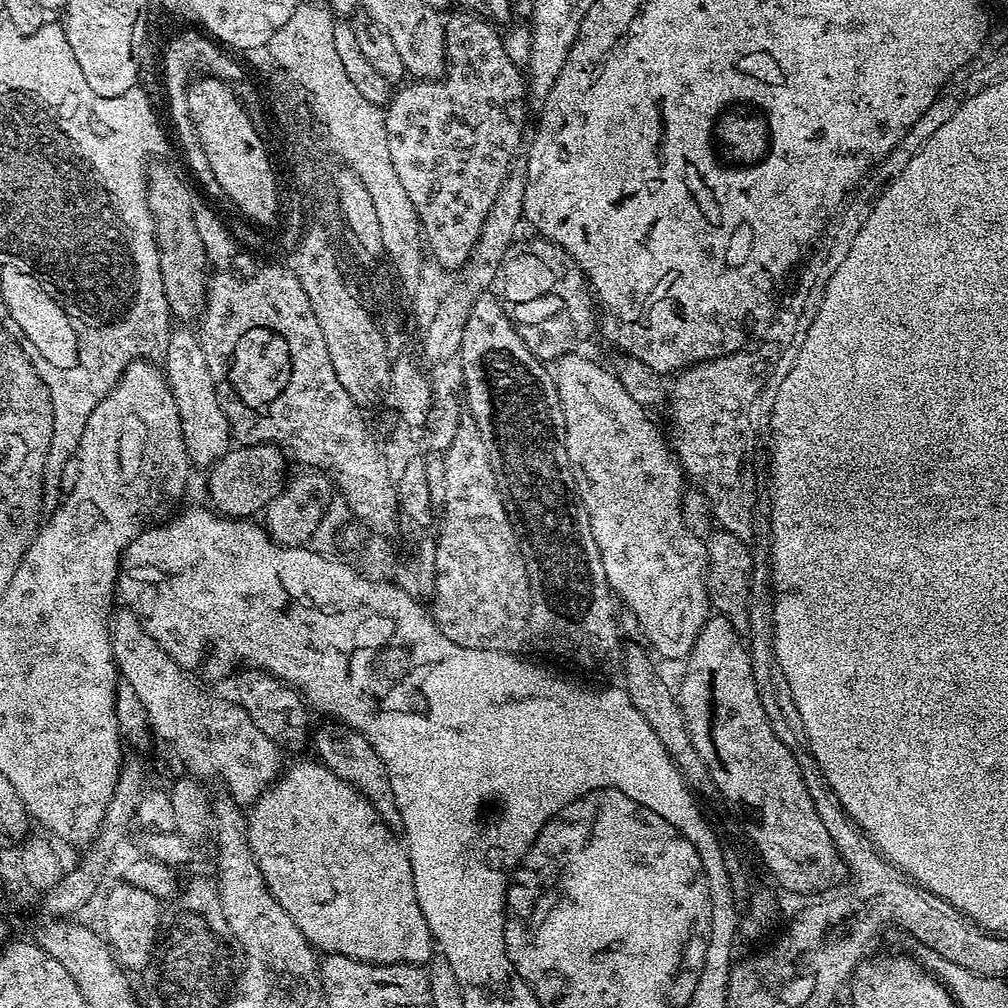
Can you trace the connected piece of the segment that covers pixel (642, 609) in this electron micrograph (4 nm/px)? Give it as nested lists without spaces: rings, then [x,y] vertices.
[[[571,352],[565,356],[558,357],[554,361],[554,379],[556,389],[560,395],[560,405],[564,411],[564,421],[566,422],[566,454],[570,458],[570,466],[574,474],[574,482],[578,486],[580,501],[586,506],[588,517],[590,518],[590,530],[594,534],[594,542],[598,542],[598,550],[602,558],[602,566],[606,570],[608,587],[621,601],[630,606],[633,617],[644,621],[645,628],[652,633],[652,639],[656,641],[656,647],[660,648],[664,656],[680,656],[688,644],[692,644],[692,636],[696,636],[696,628],[700,627],[700,620],[704,618],[704,588],[700,588],[700,564],[704,564],[705,555],[708,553],[708,545],[704,540],[698,544],[696,541],[701,538],[699,535],[692,540],[696,534],[694,531],[690,536],[684,536],[684,529],[689,526],[689,521],[680,524],[680,518],[676,512],[676,488],[686,488],[686,477],[676,476],[676,470],[680,465],[672,468],[673,462],[677,459],[672,457],[671,448],[668,447],[668,441],[665,433],[662,431],[653,417],[648,416],[645,407],[634,402],[630,394],[626,392],[626,386],[623,385],[621,377],[614,374],[611,376],[608,368],[603,368],[597,361],[591,360],[579,352]]]

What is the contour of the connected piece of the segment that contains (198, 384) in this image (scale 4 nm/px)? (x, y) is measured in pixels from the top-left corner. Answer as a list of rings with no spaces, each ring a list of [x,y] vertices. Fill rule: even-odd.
[[[173,331],[166,349],[168,368],[166,375],[175,394],[178,412],[181,414],[183,438],[189,459],[198,469],[207,469],[223,459],[230,451],[230,417],[224,413],[216,397],[216,387],[210,378],[210,366],[206,362],[204,347],[197,333]]]

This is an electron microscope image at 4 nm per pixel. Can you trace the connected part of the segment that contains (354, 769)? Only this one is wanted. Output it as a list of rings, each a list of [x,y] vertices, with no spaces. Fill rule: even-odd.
[[[328,722],[325,728],[320,728],[317,732],[315,729],[314,748],[315,744],[316,752],[320,755],[316,755],[319,763],[330,769],[336,776],[356,786],[357,791],[361,792],[376,807],[376,810],[383,814],[389,826],[397,823],[398,817],[393,811],[392,787],[388,771],[382,758],[378,758],[374,746],[370,746],[365,736],[339,722]]]

